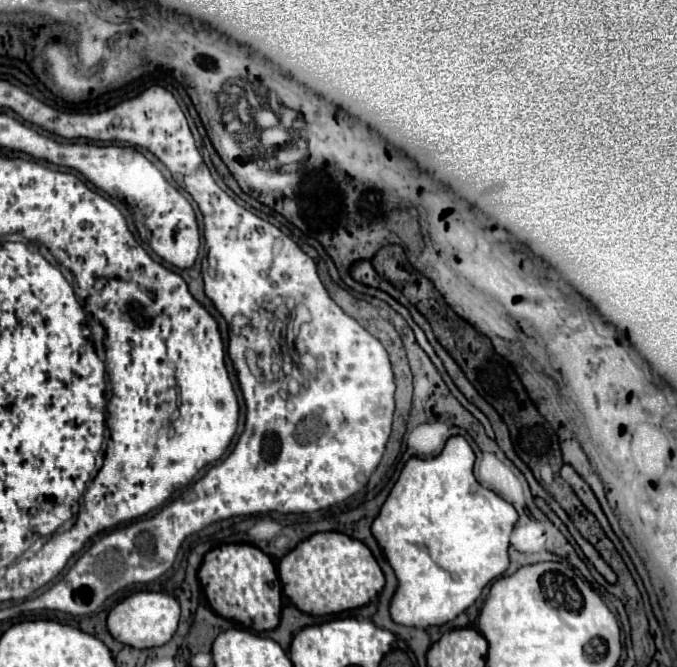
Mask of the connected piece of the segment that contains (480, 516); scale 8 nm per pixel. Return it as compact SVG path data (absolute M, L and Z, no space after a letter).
M463 436L449 438L437 458L411 458L371 526L373 536L385 550L387 560L399 578L399 588L389 608L391 618L397 624L411 628L447 624L465 612L481 596L483 588L503 576L509 568L507 548L511 528L517 522L517 512L495 492L479 486L473 476L473 462L475 454Z

